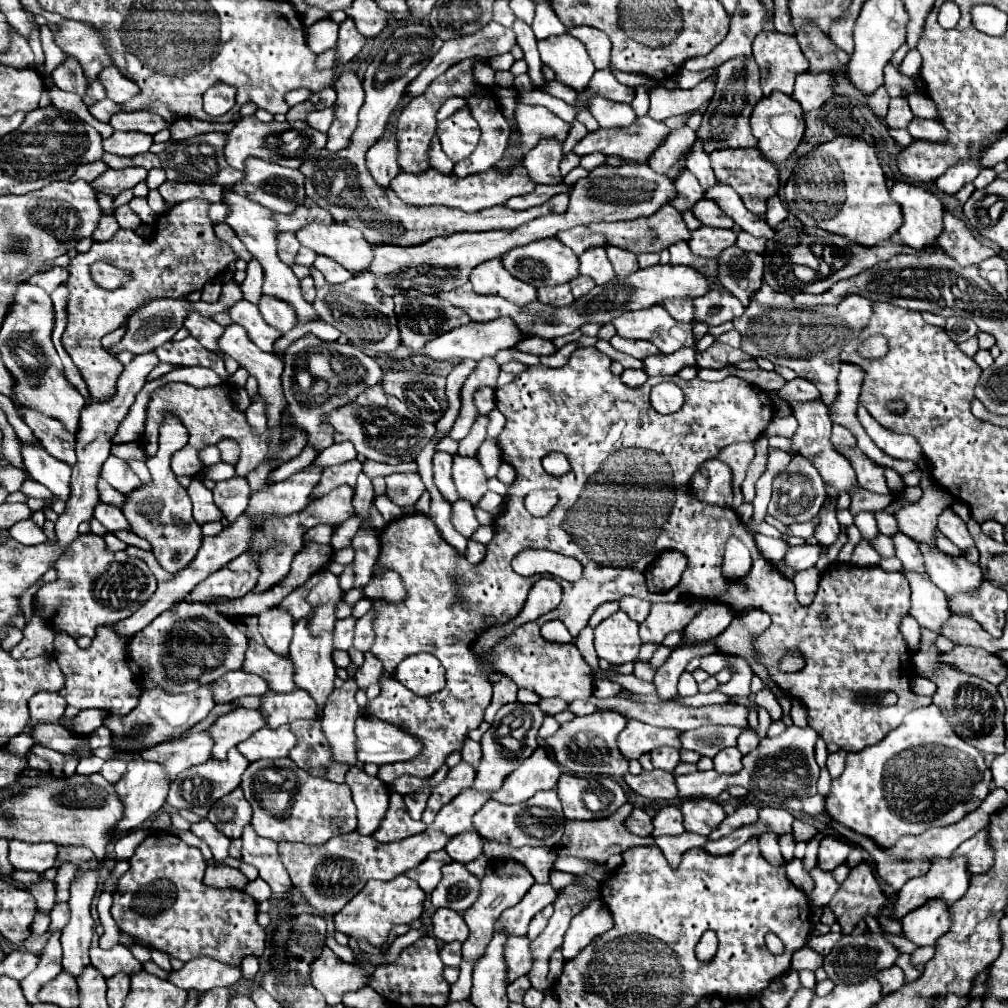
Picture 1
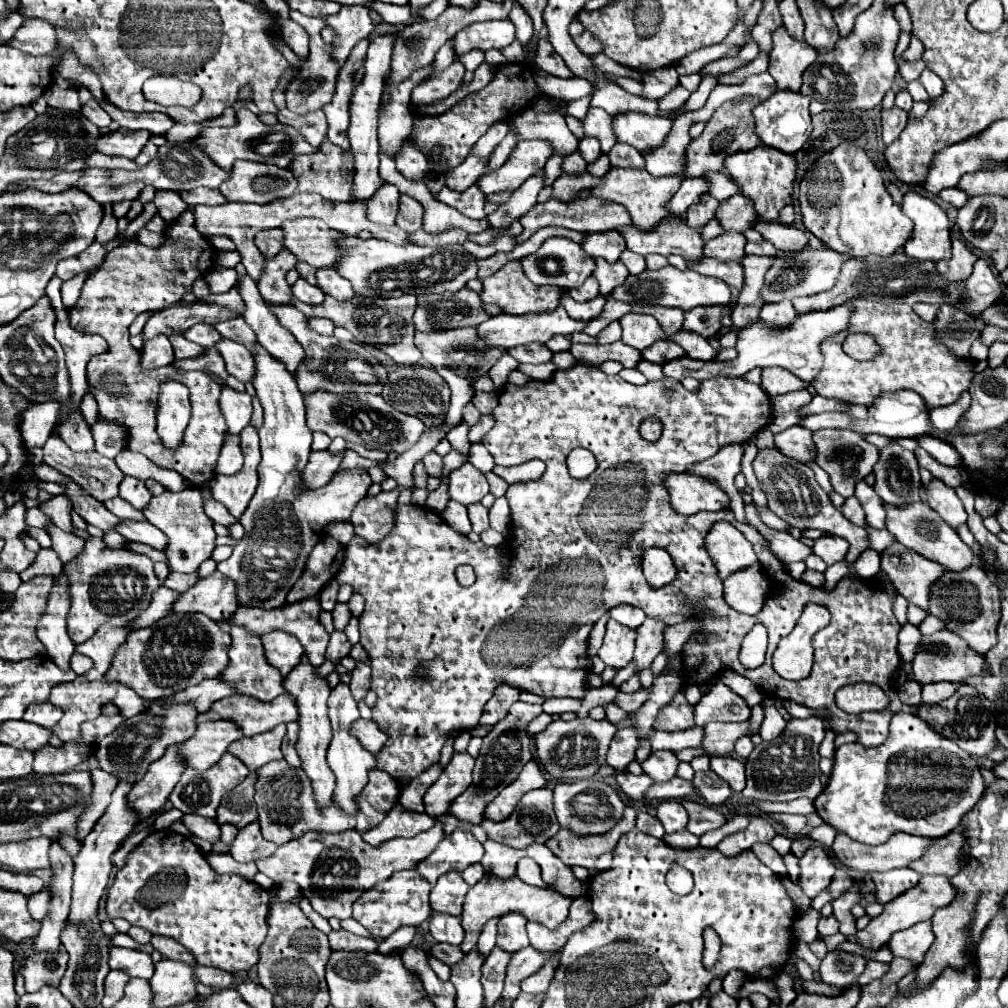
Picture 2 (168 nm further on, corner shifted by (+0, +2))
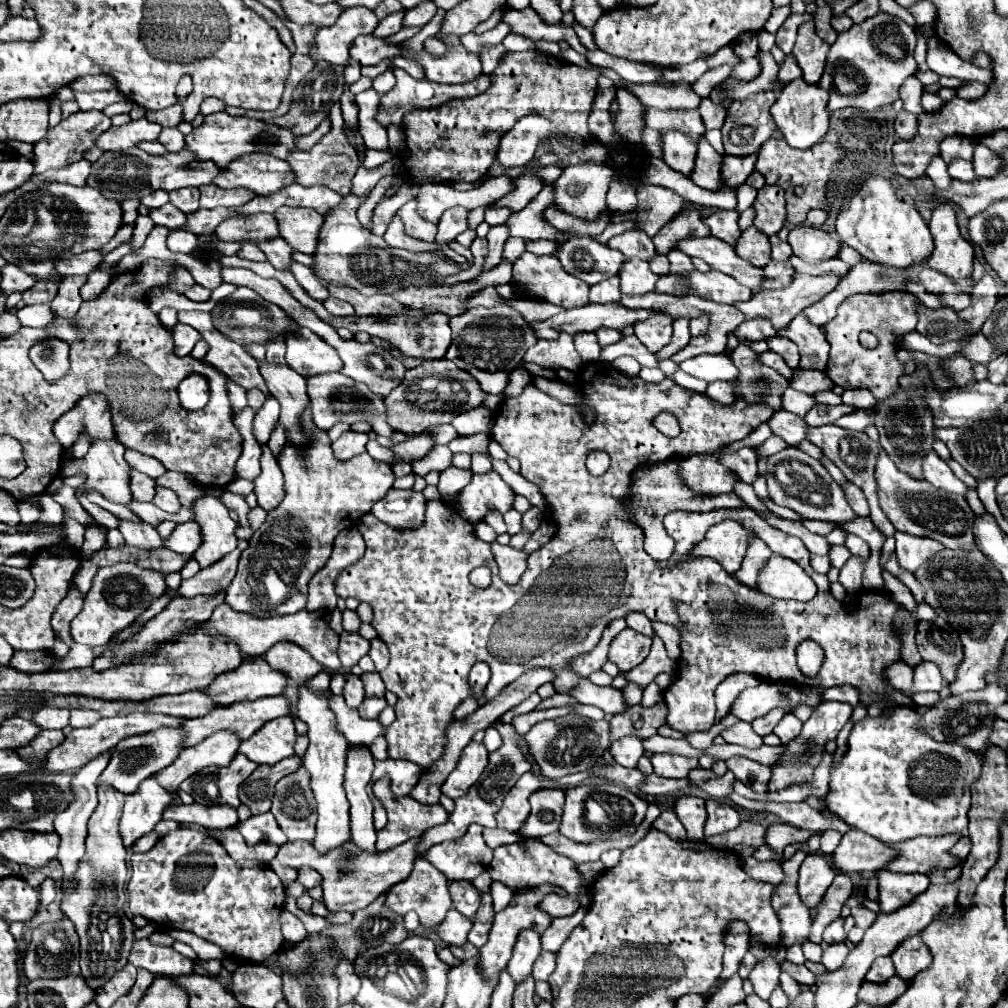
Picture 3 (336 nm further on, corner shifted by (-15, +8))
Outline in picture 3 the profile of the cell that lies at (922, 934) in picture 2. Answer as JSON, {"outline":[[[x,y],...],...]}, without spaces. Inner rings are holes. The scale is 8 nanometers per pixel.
{"outline":[[[922,931],[904,939],[894,949],[892,961],[896,967],[896,975],[900,975],[906,981],[910,981],[916,973],[924,971],[924,967],[928,967],[932,963],[932,953],[926,947],[926,943],[922,941]]]}

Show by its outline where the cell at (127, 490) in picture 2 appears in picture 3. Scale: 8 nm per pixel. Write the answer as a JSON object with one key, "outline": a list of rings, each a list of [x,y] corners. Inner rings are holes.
{"outline":[[[156,485],[156,495],[154,495],[152,503],[156,507],[160,507],[162,511],[168,511],[168,513],[176,513],[180,509],[176,493],[170,491],[170,489],[166,489],[166,487],[160,487],[160,485]]]}

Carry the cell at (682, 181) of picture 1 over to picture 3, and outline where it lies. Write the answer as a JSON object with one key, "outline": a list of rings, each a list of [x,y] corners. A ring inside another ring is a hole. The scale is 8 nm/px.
{"outline":[[[712,207],[712,215],[704,217],[704,223],[710,227],[712,235],[734,245],[734,241],[740,235],[738,227],[738,211],[728,211],[728,209],[718,209]]]}

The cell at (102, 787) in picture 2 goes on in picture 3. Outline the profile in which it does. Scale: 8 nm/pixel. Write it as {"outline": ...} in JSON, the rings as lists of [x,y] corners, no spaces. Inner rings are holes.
{"outline":[[[98,783],[98,807],[88,821],[86,855],[80,861],[76,879],[80,879],[80,891],[62,899],[64,915],[74,923],[80,935],[80,975],[98,991],[128,963],[128,951],[134,941],[134,925],[124,913],[126,903],[126,849],[118,835],[118,821],[124,807],[124,795],[110,785]],[[110,937],[110,941],[106,939]],[[112,949],[112,951],[110,951]]]}

